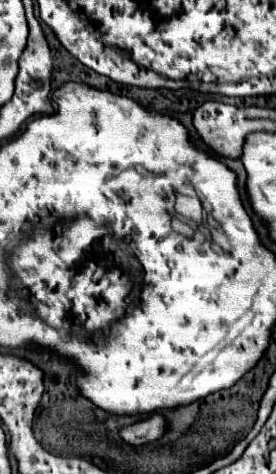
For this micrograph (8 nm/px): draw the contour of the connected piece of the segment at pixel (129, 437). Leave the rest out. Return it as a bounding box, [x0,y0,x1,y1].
[119,414,165,446]

